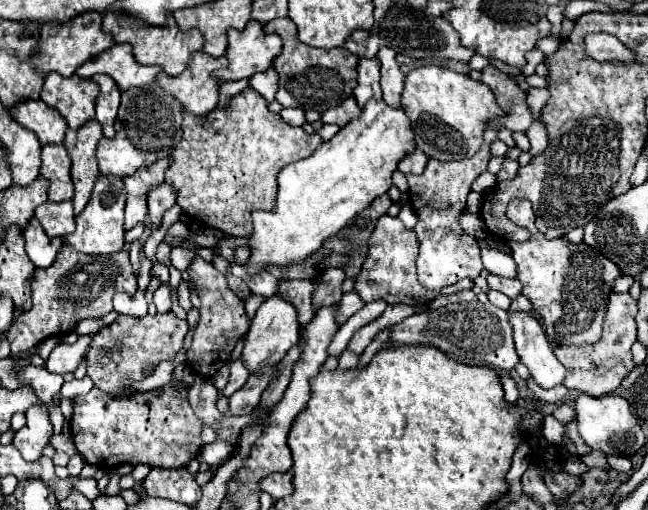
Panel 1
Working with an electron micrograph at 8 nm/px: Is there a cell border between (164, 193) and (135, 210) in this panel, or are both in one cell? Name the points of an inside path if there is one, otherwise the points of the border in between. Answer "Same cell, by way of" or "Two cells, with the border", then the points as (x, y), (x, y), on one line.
Two cells, with the border (148, 214), (148, 191), (151, 190), (151, 188), (154, 185), (159, 185), (160, 183), (163, 183), (165, 181)

